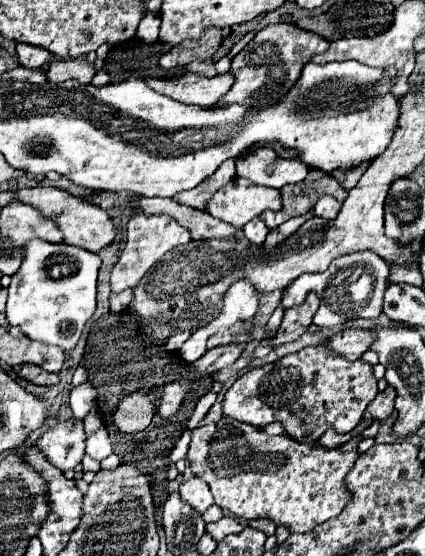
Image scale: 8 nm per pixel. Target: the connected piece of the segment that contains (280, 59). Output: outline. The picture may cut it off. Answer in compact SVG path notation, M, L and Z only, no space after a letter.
M269 24L255 34L255 38L231 60L231 74L235 78L229 92L213 106L225 108L231 104L241 104L251 110L263 110L279 104L279 100L299 82L303 64L311 60L311 56L325 52L329 42L319 34L297 28L295 24Z

